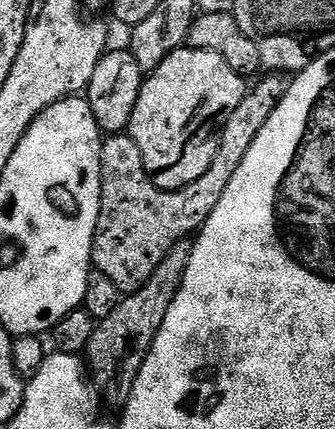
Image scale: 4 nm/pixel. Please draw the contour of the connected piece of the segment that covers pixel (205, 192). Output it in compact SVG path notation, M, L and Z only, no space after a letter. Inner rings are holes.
M265 75L261 79L254 89L252 86L246 92L243 103L235 107L231 119L227 119L221 128L217 154L211 167L207 167L195 183L182 189L155 187L143 167L143 155L139 155L139 147L135 147L135 139L131 139L128 132L114 133L102 140L101 206L93 240L92 268L107 275L121 294L139 291L139 287L155 275L167 251L171 251L175 243L192 238L207 223L211 211L219 207L227 183L235 179L239 163L243 163L247 151L251 151L251 143L255 143L259 131L263 131L267 119L271 119L287 88L284 76Z

